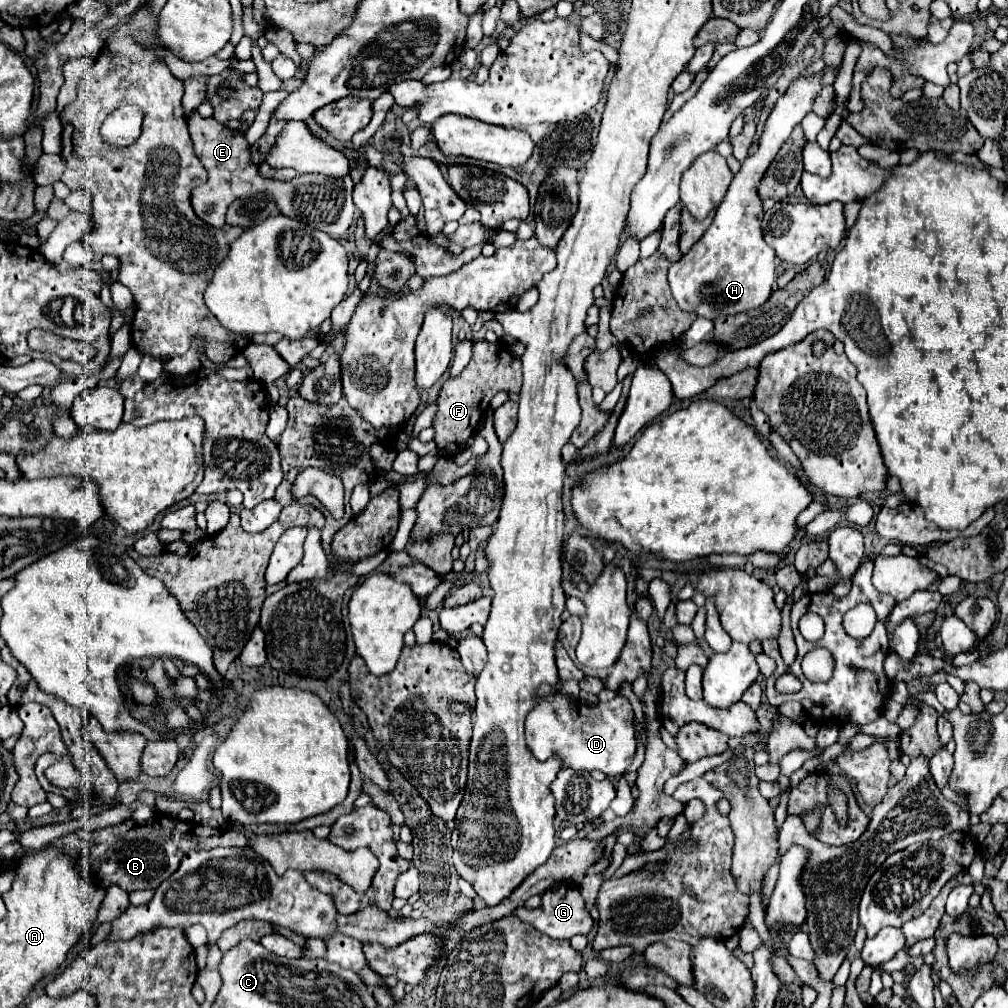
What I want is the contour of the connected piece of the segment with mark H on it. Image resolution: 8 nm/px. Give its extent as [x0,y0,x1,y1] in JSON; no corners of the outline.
[668,67,840,319]

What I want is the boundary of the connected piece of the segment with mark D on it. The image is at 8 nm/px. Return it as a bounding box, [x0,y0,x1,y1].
[526,695,636,777]

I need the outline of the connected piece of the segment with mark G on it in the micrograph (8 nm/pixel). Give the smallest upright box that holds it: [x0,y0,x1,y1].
[516,885,594,939]

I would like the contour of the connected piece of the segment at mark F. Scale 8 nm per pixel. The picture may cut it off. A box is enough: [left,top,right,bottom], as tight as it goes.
[434,341,522,455]

